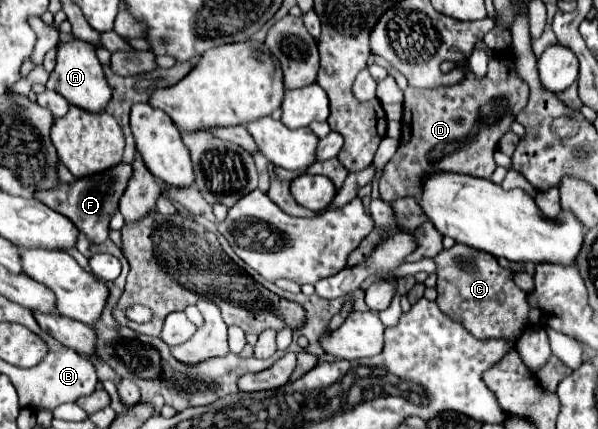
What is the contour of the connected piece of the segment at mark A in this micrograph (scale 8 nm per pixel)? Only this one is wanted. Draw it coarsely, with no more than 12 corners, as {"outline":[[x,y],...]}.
{"outline":[[59,45],[47,89],[69,105],[105,111],[111,87],[95,47]]}

